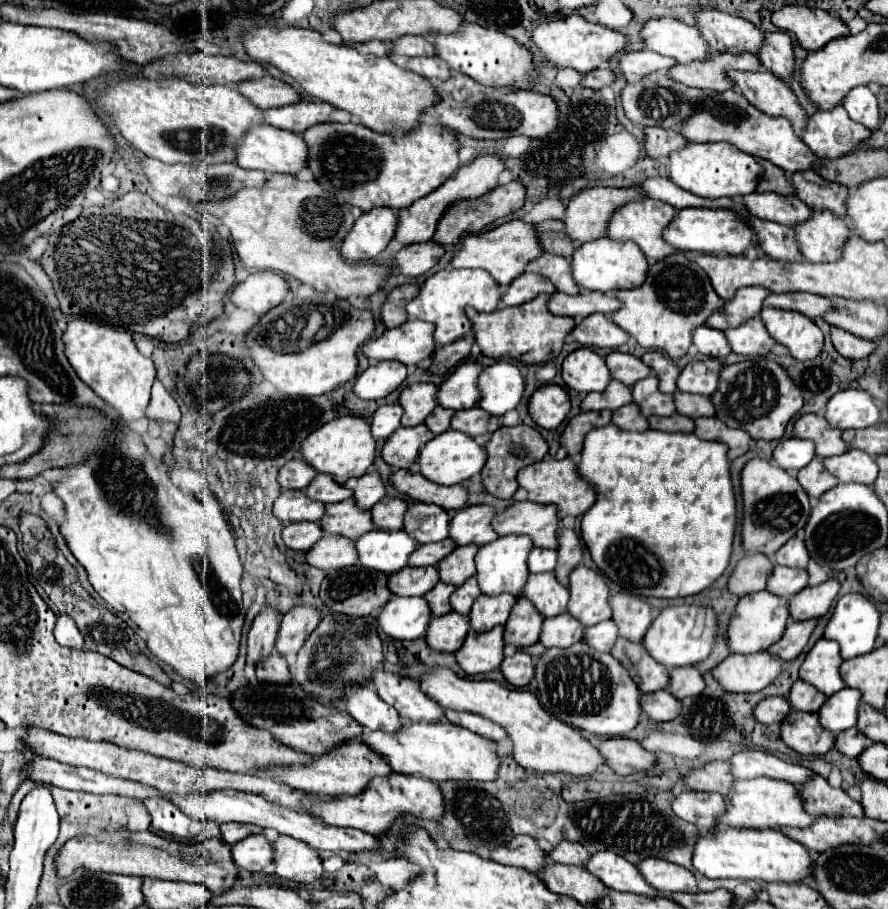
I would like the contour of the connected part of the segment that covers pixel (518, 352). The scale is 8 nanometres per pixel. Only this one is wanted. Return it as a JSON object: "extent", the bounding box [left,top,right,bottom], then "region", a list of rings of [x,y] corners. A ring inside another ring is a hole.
{"extent":[465,295,575,363],"region":[[[537,295],[535,299],[517,305],[505,307],[491,313],[479,313],[471,307],[465,309],[465,315],[473,323],[475,343],[481,347],[481,353],[487,357],[511,357],[525,363],[547,363],[561,353],[567,333],[575,327],[571,317],[557,317],[547,309],[547,295]]]}

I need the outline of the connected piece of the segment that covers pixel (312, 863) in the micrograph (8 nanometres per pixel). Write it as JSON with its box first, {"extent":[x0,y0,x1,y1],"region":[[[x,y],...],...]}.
{"extent":[273,835,323,885],"region":[[[281,835],[273,843],[273,867],[279,879],[303,885],[317,881],[323,873],[319,853],[307,843],[287,835]]]}

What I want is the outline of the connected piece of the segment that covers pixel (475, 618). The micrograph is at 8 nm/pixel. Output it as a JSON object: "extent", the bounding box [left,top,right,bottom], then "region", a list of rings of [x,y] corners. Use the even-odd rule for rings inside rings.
{"extent":[469,593,517,631],"region":[[[511,593],[477,597],[475,605],[469,613],[469,619],[471,619],[471,625],[473,625],[471,629],[487,631],[487,629],[493,629],[495,625],[505,625],[515,601],[517,599],[511,597]]]}

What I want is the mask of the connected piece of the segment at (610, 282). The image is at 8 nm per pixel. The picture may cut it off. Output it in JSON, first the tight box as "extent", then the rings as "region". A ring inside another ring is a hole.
{"extent":[571,237,647,291],"region":[[[601,237],[589,243],[583,243],[575,249],[571,257],[571,273],[575,283],[585,291],[615,291],[615,289],[635,289],[643,283],[643,273],[647,273],[647,259],[633,241],[613,241]]]}

